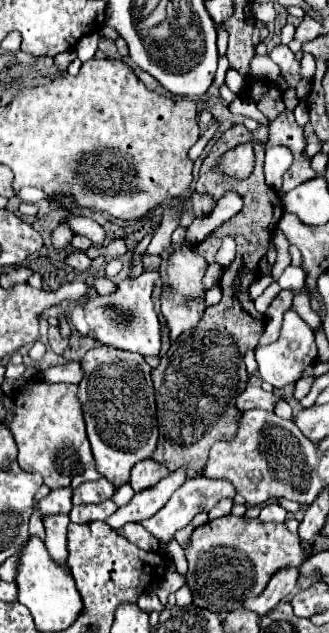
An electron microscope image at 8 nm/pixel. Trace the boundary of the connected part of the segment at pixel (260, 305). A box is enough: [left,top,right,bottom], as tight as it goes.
[255,282,281,314]

